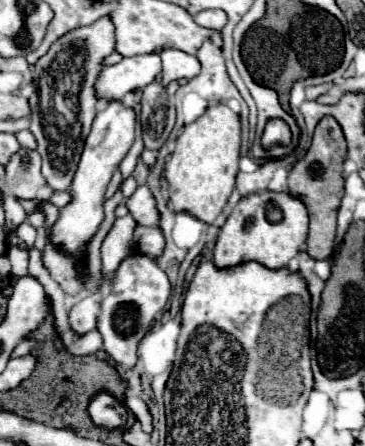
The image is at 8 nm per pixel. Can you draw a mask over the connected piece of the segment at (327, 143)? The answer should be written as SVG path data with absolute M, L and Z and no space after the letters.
M325 115L325 119L319 121L315 127L313 143L303 157L303 161L297 161L289 175L289 193L303 199L309 209L309 239L307 239L307 251L315 259L327 259L333 253L335 247L335 233L337 233L337 209L341 205L343 193L345 193L345 179L343 179L343 161L347 157L347 143L345 135L341 131L341 125L331 117Z

